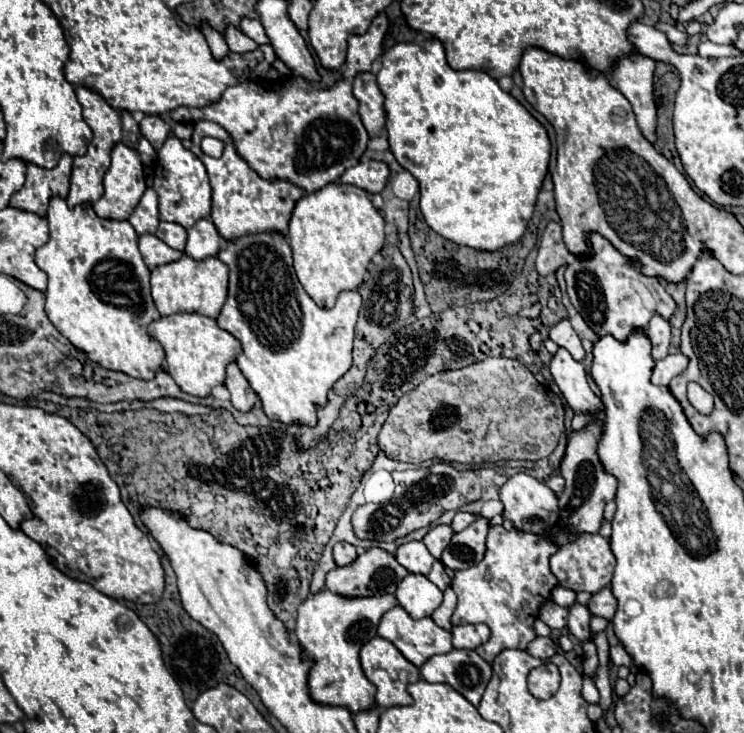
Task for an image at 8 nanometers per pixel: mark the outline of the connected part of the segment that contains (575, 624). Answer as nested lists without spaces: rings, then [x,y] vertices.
[[[575,603],[575,605],[569,609],[567,629],[569,629],[579,641],[589,641],[589,639],[591,639],[589,619],[591,619],[589,609],[587,609],[585,605],[581,605],[581,603]]]

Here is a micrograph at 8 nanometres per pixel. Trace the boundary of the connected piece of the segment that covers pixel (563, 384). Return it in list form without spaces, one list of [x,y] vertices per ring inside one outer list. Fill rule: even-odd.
[[[559,347],[559,351],[551,359],[551,375],[559,385],[563,397],[575,413],[595,411],[601,407],[601,399],[591,391],[585,375],[583,363],[575,361],[567,349]]]

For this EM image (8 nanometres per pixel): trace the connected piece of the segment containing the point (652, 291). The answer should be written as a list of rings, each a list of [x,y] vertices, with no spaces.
[[[591,233],[591,253],[581,257],[581,263],[567,265],[565,281],[567,295],[573,307],[589,323],[597,335],[613,335],[619,341],[625,341],[627,335],[635,331],[645,331],[651,315],[659,313],[665,319],[671,319],[675,313],[675,301],[661,285],[659,277],[647,277],[641,271],[641,265],[621,255],[603,235]]]

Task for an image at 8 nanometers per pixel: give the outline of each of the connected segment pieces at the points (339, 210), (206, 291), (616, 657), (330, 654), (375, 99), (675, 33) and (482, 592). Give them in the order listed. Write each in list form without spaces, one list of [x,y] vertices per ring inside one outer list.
[[[331,183],[297,201],[287,239],[303,289],[319,307],[331,309],[341,291],[355,291],[363,283],[371,257],[385,243],[385,221],[363,189]]]
[[[183,255],[179,261],[167,263],[151,271],[151,295],[157,311],[167,317],[171,313],[199,313],[205,317],[219,317],[219,309],[227,299],[227,265],[217,257],[207,257],[203,261],[193,261]]]
[[[617,645],[615,649],[611,649],[609,651],[609,657],[611,657],[611,661],[613,661],[613,665],[625,665],[625,667],[631,667],[633,665],[633,659],[631,659],[631,655],[625,651],[625,647],[623,645]]]
[[[319,591],[317,595],[305,599],[299,605],[297,617],[297,643],[301,647],[301,657],[311,661],[309,669],[309,695],[319,705],[345,707],[351,713],[361,713],[363,709],[375,707],[375,685],[367,681],[361,671],[359,651],[371,637],[377,635],[379,619],[397,605],[393,595],[379,597],[357,597],[347,599],[331,591]]]
[[[361,73],[355,77],[353,95],[359,101],[359,117],[369,131],[369,137],[377,137],[387,123],[387,111],[383,109],[383,93],[371,73]]]
[[[659,21],[659,23],[655,23],[655,29],[659,29],[661,33],[665,33],[667,39],[669,39],[671,43],[675,43],[675,45],[685,45],[685,43],[687,43],[687,33],[679,31],[675,25],[669,25],[669,23]]]
[[[501,525],[491,527],[487,535],[485,559],[469,569],[455,571],[451,589],[457,595],[457,609],[451,617],[453,625],[485,623],[491,629],[489,639],[475,651],[491,663],[501,649],[527,649],[537,637],[533,623],[539,607],[551,599],[551,589],[559,583],[549,569],[549,559],[559,551],[551,535],[507,531]]]

